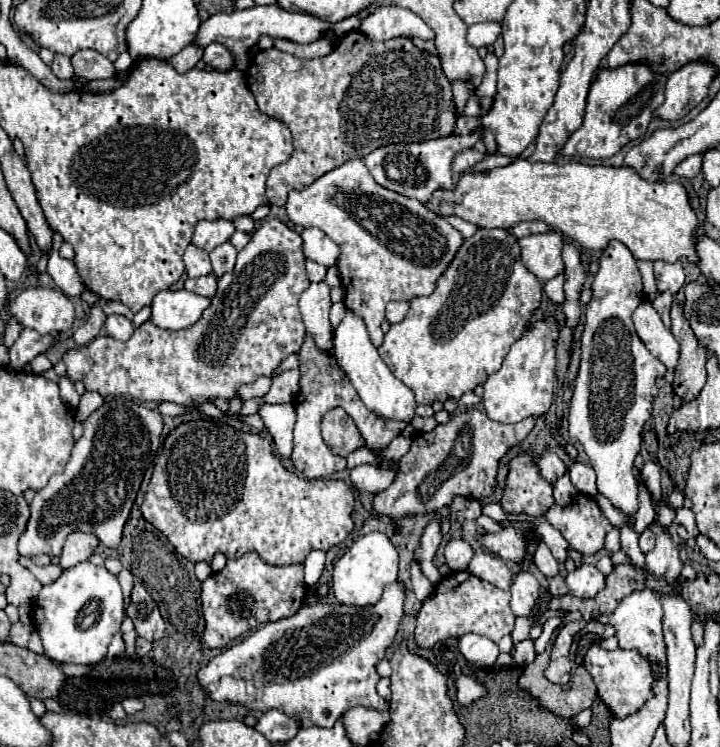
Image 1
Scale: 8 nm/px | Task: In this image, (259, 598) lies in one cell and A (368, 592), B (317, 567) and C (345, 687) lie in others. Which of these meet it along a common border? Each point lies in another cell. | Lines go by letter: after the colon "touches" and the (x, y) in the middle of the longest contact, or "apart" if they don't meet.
A: apart
B: touches (304, 576)
C: touches (278, 618)

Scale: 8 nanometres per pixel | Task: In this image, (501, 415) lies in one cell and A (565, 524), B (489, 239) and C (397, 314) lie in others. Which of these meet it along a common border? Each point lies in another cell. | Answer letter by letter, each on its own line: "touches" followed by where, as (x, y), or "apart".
A: apart
B: touches (506, 353)
C: apart

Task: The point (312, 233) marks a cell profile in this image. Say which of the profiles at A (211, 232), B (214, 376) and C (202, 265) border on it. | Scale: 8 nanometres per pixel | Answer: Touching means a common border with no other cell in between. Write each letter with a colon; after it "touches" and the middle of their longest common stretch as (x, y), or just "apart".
A: apart
B: touches (301, 245)
C: apart

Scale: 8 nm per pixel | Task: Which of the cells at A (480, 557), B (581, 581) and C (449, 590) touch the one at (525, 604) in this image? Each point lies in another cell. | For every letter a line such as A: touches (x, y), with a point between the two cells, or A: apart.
A: touches (512, 581)
B: apart
C: touches (509, 604)

